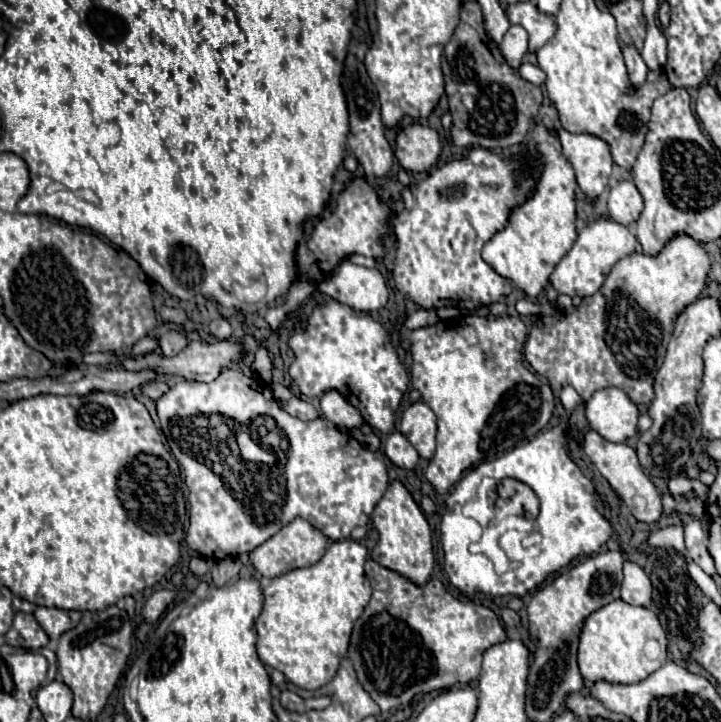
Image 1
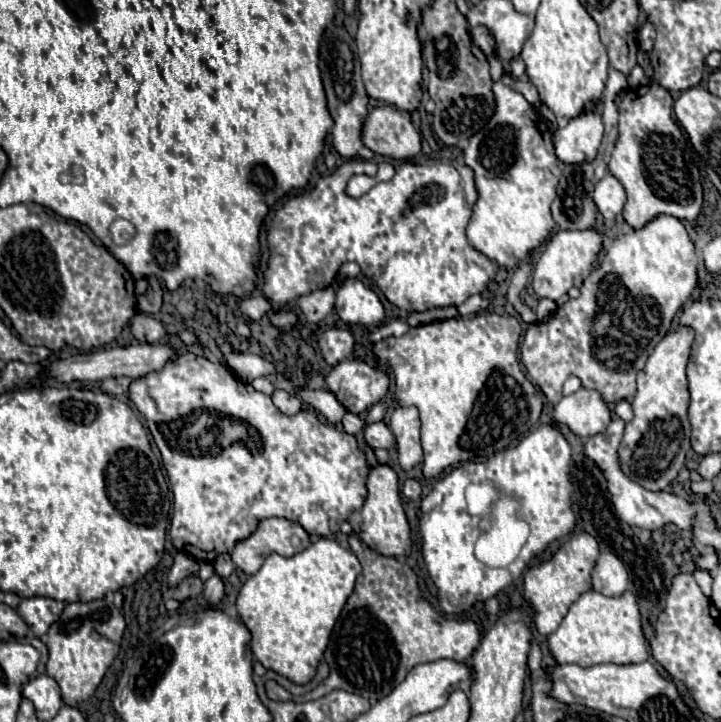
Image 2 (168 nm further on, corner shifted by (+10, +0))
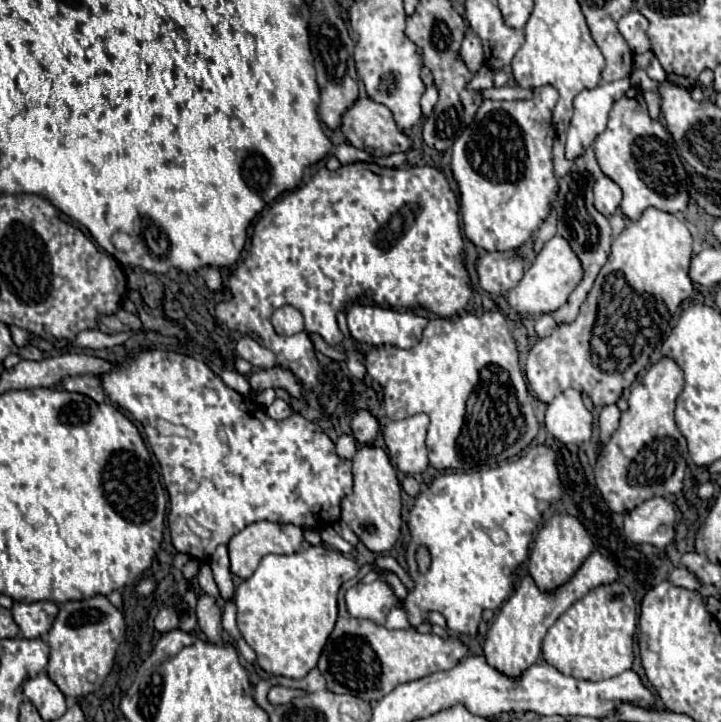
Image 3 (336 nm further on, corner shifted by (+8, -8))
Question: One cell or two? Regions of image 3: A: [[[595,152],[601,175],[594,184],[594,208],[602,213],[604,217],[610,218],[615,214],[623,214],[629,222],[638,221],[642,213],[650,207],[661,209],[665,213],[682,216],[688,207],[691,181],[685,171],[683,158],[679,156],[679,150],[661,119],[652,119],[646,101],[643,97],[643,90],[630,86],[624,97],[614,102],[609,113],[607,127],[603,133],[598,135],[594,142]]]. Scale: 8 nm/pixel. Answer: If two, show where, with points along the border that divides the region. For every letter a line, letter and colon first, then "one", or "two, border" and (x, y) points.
A: two, border (601, 175), (605, 174), (621, 190), (622, 198), (618, 208), (620, 212)

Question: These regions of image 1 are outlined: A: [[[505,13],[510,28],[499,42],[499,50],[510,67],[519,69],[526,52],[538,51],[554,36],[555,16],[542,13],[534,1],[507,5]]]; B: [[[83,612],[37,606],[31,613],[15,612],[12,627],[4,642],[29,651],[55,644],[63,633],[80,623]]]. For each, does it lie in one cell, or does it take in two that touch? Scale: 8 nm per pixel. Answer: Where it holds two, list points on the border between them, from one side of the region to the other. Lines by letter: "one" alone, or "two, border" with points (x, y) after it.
A: two, border (510, 24), (519, 24), (527, 33), (529, 50)
B: two, border (33, 614), (32, 616), (51, 642)

